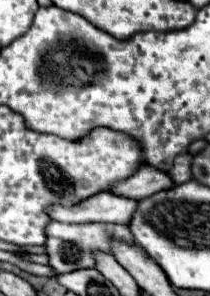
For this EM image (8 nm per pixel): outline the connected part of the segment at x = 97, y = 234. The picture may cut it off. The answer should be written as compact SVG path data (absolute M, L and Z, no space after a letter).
M51 221L49 227L45 227L47 235L47 257L49 257L49 267L61 275L69 273L75 269L83 267L93 267L93 251L109 251L109 241L121 239L125 243L133 243L133 235L127 225L105 225L105 223L57 223Z

